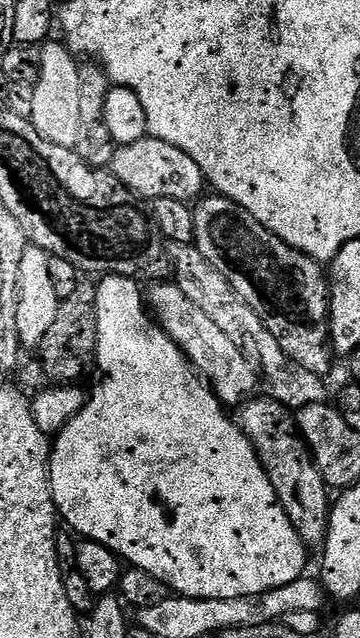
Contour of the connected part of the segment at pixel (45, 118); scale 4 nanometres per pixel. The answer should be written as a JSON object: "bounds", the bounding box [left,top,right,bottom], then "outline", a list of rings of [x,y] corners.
{"bounds":[30,40,80,148],"outline":[[[47,40],[40,46],[40,65],[38,80],[33,83],[35,95],[30,121],[44,140],[74,148],[80,142],[80,62],[69,46],[54,41]]]}

